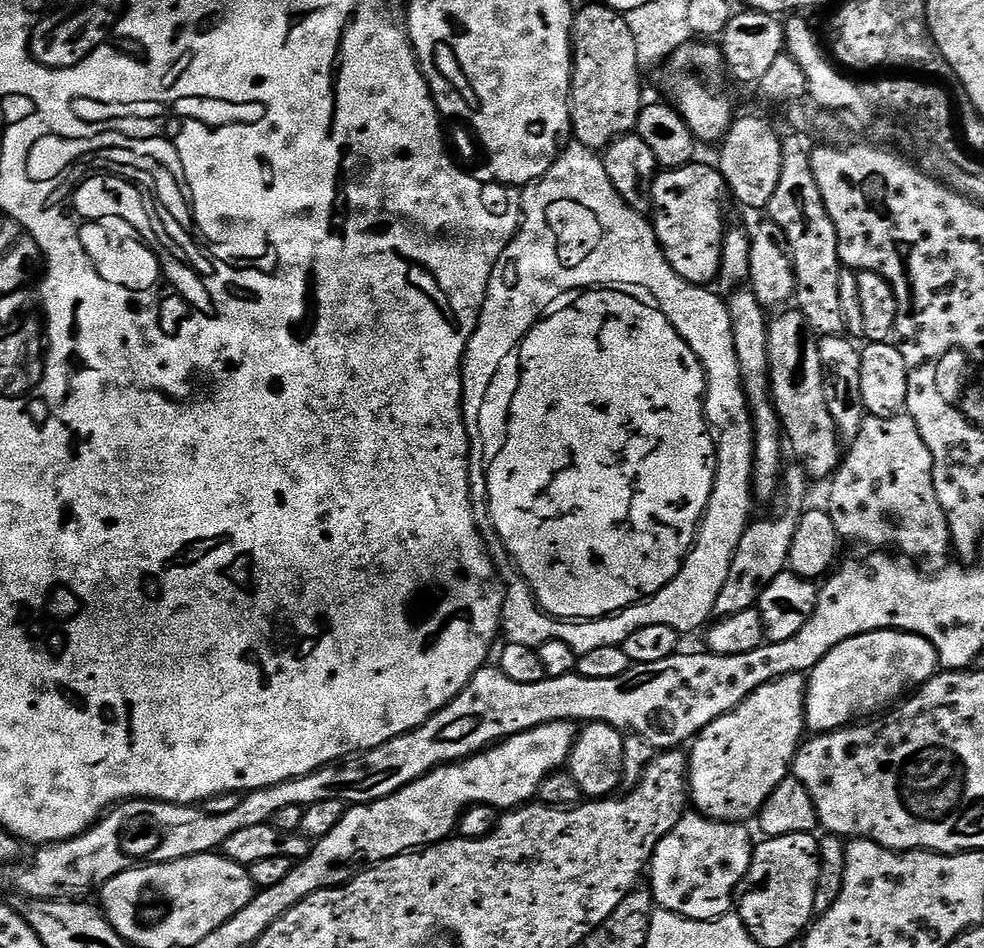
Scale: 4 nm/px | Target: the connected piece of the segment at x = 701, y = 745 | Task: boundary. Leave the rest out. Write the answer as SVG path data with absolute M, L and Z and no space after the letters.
M803 675L783 676L771 680L756 688L741 702L733 712L727 712L722 718L710 722L691 741L688 758L688 791L695 811L701 816L709 816L712 820L721 820L727 824L748 822L755 817L766 798L774 794L776 787L789 779L792 771L792 759L806 736L804 722L804 690L806 680Z

